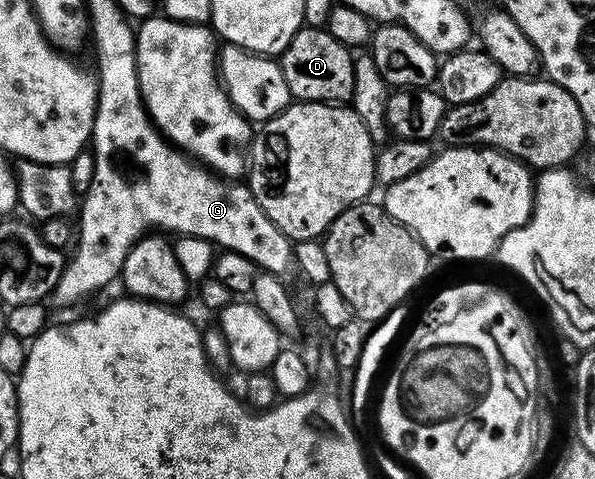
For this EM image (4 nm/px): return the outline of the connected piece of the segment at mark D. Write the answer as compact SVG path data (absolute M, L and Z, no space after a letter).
M304 25L293 36L293 40L289 40L289 48L283 50L281 65L292 99L332 104L350 103L355 83L355 58L349 47L337 41L326 28Z

